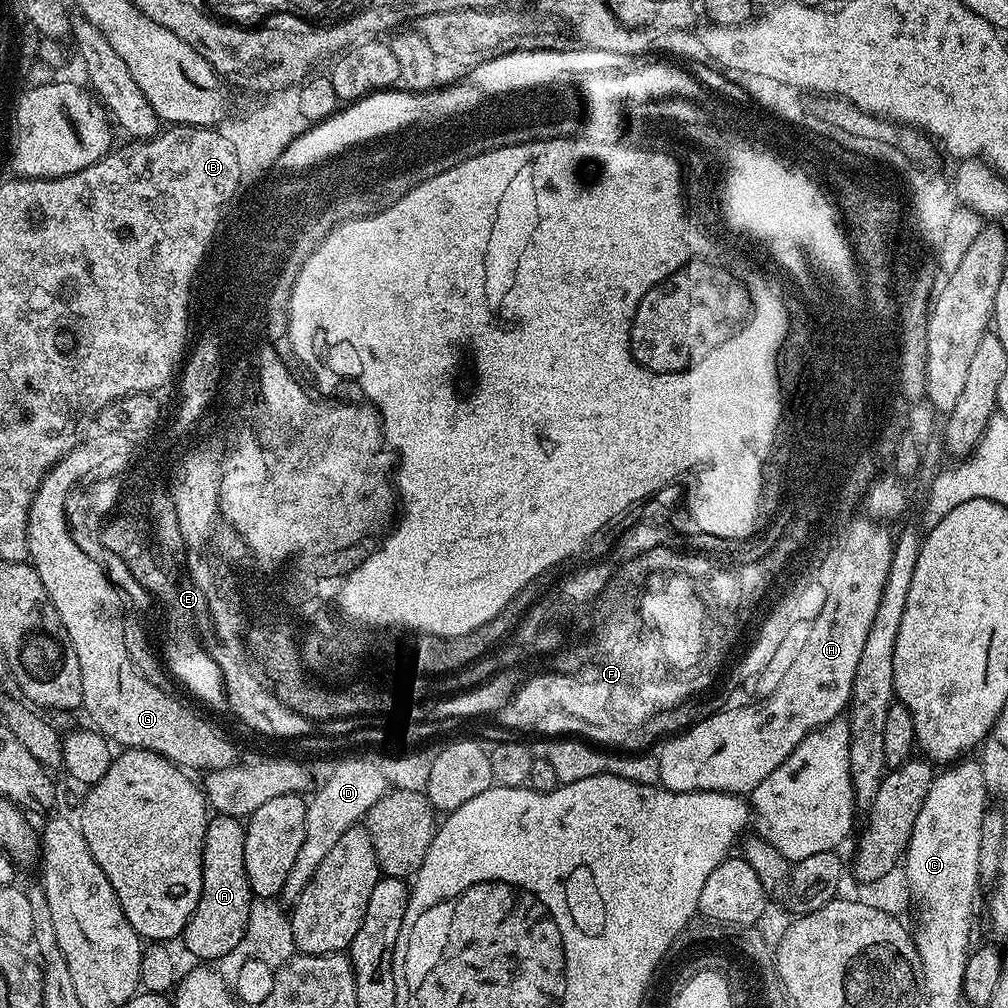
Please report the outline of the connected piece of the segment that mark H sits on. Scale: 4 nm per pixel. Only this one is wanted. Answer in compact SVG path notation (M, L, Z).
M867 523L853 524L851 540L846 542L846 552L841 552L837 556L836 577L834 577L834 590L829 593L828 604L824 607L824 612L820 620L817 620L816 629L812 631L812 640L809 641L805 652L792 664L791 671L788 671L786 678L778 683L779 692L770 694L768 703L763 703L759 708L746 710L744 714L739 713L730 707L725 707L724 712L716 712L713 716L708 716L705 720L697 719L695 723L683 729L679 734L672 734L668 741L658 749L658 770L660 771L660 784L670 789L671 792L731 792L733 794L751 794L758 786L758 782L765 780L769 774L774 774L786 758L806 738L815 728L821 728L826 722L837 719L847 709L849 700L852 699L852 683L854 682L854 670L858 670L858 658L862 658L862 646L866 646L866 634L870 634L870 622L874 622L874 614L878 611L878 602L882 598L882 586L886 586L886 574L890 570L890 558L892 549L888 546L887 537L880 529L872 527Z

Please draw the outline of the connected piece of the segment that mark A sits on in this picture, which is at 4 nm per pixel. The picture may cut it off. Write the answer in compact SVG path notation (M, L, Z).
M213 815L206 826L206 838L204 839L204 857L202 858L202 894L198 898L198 906L194 910L194 914L190 918L190 922L184 927L182 933L182 941L188 947L188 952L192 956L197 956L200 962L219 962L226 954L230 954L230 950L234 950L234 946L238 946L238 942L242 942L242 938L248 929L248 919L250 918L250 910L253 902L252 887L246 878L246 858L244 857L244 824L235 816Z

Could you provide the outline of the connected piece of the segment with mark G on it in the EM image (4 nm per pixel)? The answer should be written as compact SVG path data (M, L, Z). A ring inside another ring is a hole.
M101 431L93 440L85 439L72 448L42 478L38 490L34 494L34 502L30 502L28 521L26 522L26 546L28 560L36 569L38 578L42 578L42 586L46 586L46 594L58 610L58 618L62 618L62 626L66 630L69 642L74 646L74 654L78 654L78 670L82 670L82 705L92 719L91 727L107 738L113 745L121 744L121 749L141 748L157 752L166 757L172 764L179 764L193 773L207 774L214 770L229 768L237 763L236 748L205 718L188 716L184 708L172 704L156 692L155 686L146 686L136 666L128 665L124 640L120 640L120 604L116 604L116 591L112 585L112 576L104 573L103 566L86 551L79 548L72 532L68 529L68 512L70 513L70 489L73 480L80 476L89 479L91 471L109 456L116 456L126 450L126 443L120 436L110 436Z

